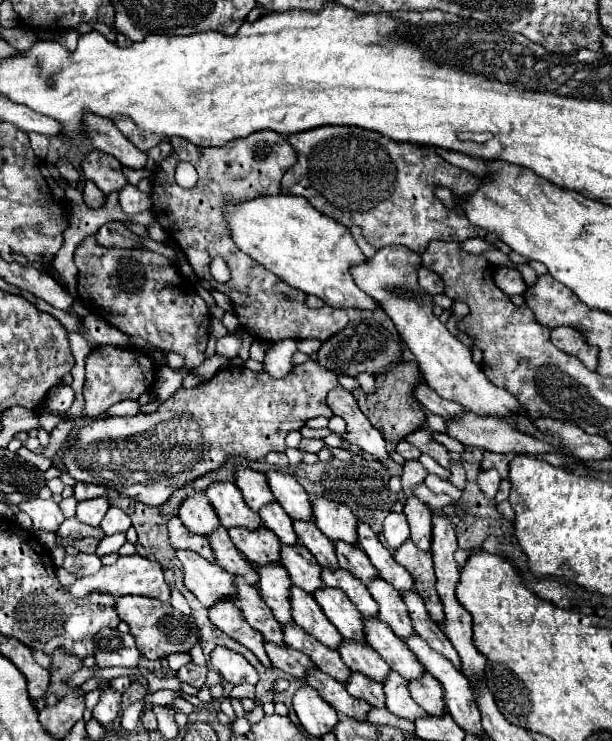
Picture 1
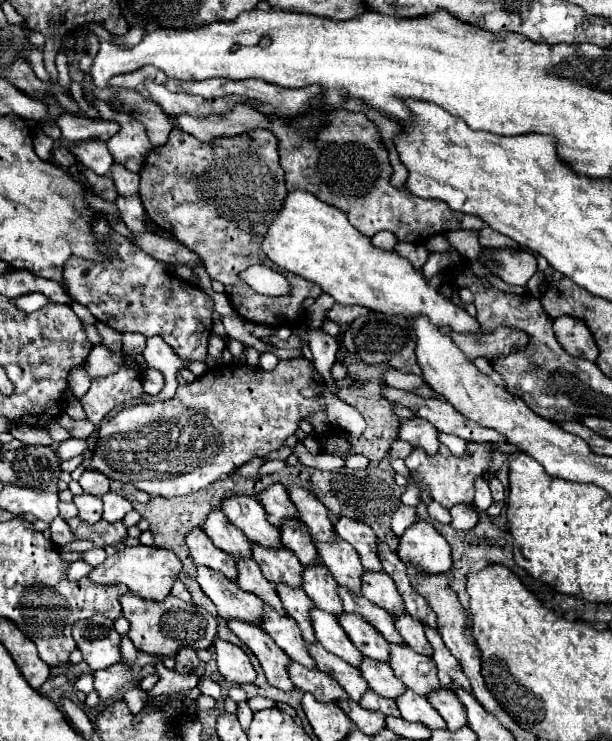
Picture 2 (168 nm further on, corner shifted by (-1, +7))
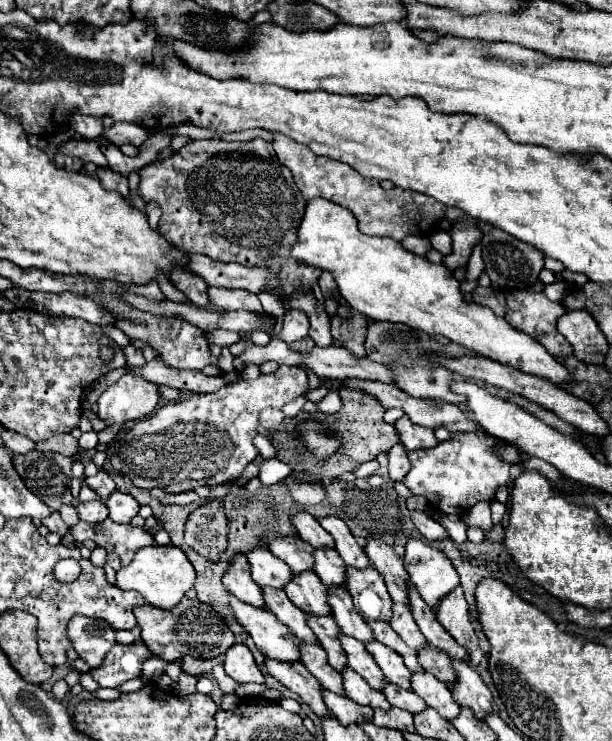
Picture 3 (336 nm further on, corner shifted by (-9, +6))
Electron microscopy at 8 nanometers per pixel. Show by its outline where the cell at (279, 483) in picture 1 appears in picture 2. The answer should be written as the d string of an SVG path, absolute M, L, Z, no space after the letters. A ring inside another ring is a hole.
M300 486L288 488L288 494L300 512L302 524L306 524L310 528L310 534L318 542L336 542L338 536L334 532L334 524L328 518L326 506L320 500L316 500L316 496L312 496L312 492L308 492Z

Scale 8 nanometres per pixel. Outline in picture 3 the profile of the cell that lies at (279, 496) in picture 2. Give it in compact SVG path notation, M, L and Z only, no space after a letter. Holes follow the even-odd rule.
M298 511L292 515L292 525L294 529L298 531L298 535L310 543L312 547L320 549L320 547L334 547L334 541L332 541L332 535L328 535L320 523L316 521L316 517L312 517L310 513L306 511Z

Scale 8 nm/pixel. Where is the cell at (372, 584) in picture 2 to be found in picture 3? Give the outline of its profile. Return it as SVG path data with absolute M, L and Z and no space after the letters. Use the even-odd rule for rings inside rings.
M394 603L392 607L392 619L390 619L390 625L392 629L406 641L408 647L412 647L414 651L420 651L426 643L424 635L420 633L414 617L412 617L412 611L410 607L406 605L400 605L400 603Z

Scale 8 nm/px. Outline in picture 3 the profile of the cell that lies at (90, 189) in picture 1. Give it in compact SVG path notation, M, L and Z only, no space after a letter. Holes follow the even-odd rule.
M98 169L96 173L98 173L100 183L102 183L106 189L122 193L122 197L124 197L124 199L128 199L128 197L130 197L130 191L128 191L128 179L124 179L122 175L114 173L112 169Z

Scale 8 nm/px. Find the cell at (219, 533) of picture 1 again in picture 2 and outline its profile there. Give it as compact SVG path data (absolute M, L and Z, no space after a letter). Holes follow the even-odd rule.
M236 558L236 566L238 566L238 586L246 592L252 592L256 594L258 598L262 598L270 608L274 608L280 616L288 616L284 614L284 608L280 604L280 598L276 594L276 588L272 582L268 582L264 576L262 576L262 570L258 568L258 564L254 560L240 560Z

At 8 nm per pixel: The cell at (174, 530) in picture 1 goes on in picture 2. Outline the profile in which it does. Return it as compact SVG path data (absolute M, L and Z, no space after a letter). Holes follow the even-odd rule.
M192 530L192 534L188 534L186 544L188 544L190 554L198 566L216 570L216 572L224 574L230 582L236 582L236 578L238 578L236 560L232 556L228 556L226 552L222 552L220 548L216 548L204 532Z

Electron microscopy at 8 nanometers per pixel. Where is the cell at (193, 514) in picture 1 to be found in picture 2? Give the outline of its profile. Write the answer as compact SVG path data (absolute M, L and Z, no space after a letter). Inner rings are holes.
M212 510L206 518L204 532L210 536L210 540L224 552L228 552L234 558L252 558L252 544L248 538L228 524L228 518L222 510Z

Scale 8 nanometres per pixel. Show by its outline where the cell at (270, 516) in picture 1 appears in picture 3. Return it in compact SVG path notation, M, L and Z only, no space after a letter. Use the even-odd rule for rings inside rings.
M314 549L314 571L326 587L330 585L344 585L346 579L346 565L342 557L332 549Z

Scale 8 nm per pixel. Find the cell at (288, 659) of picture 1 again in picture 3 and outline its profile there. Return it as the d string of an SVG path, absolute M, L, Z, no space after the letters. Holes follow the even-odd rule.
M322 689L322 697L324 703L328 707L328 711L342 723L342 725L350 725L350 723L358 723L358 721L372 721L372 707L364 707L364 705L356 705L356 701L352 701L350 697L344 695L336 695L332 691Z

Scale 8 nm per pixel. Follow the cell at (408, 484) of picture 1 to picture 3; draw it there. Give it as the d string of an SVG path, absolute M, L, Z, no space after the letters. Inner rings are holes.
M482 429L476 433L454 433L454 439L438 443L432 449L410 451L412 469L404 477L404 483L414 495L424 495L442 513L464 515L478 501L492 501L496 489L508 483L512 465L500 459L502 447L506 447L506 441Z

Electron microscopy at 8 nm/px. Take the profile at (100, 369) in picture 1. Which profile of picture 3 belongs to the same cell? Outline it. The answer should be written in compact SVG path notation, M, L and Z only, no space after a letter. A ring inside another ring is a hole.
M126 373L98 399L98 417L108 425L122 425L150 415L158 405L158 387L142 377Z

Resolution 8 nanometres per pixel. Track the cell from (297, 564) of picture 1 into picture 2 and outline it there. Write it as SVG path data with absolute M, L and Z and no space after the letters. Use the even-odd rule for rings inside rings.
M322 564L316 568L306 568L304 570L304 592L312 598L312 602L316 604L316 608L340 616L344 614L342 608L342 600L338 596L338 584L332 578L332 574L328 572L328 568L324 568Z

